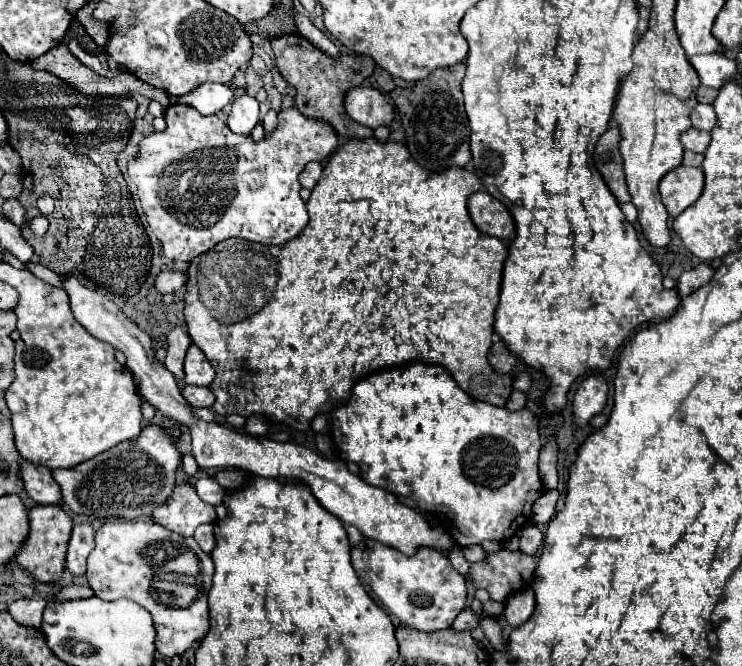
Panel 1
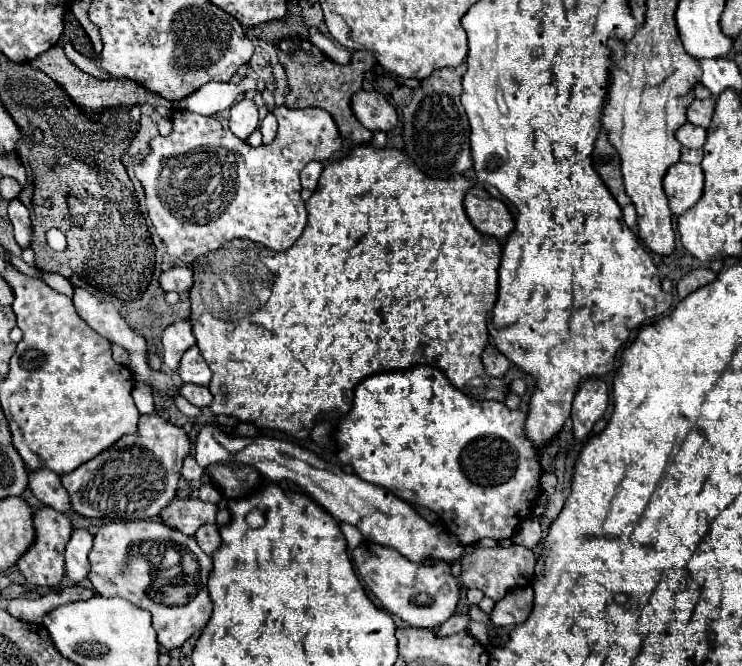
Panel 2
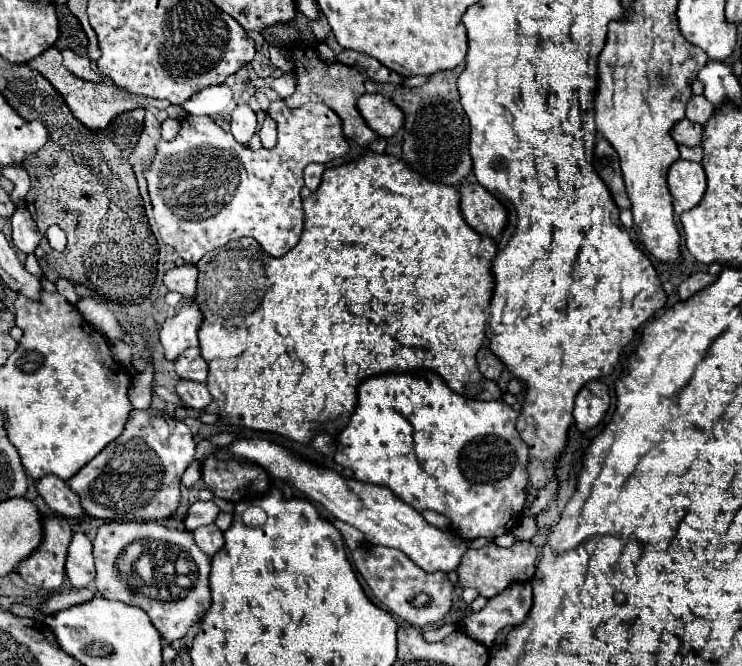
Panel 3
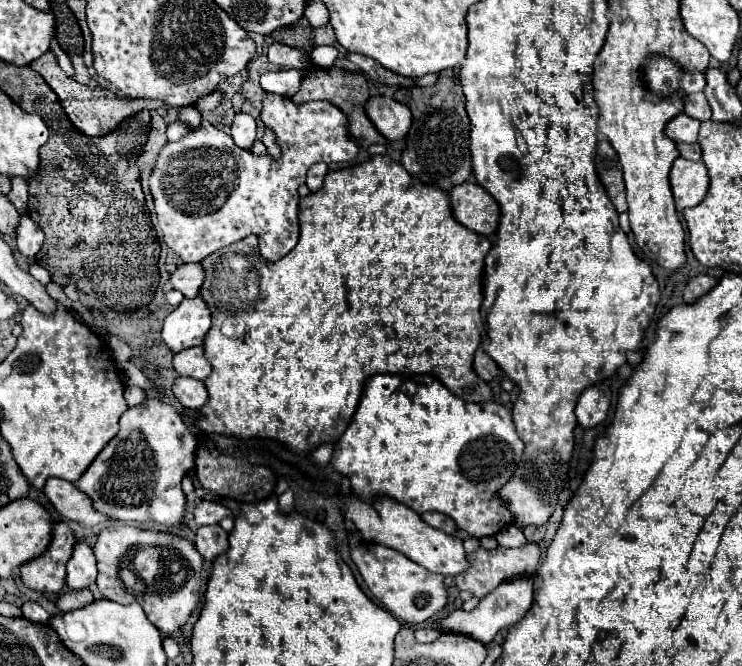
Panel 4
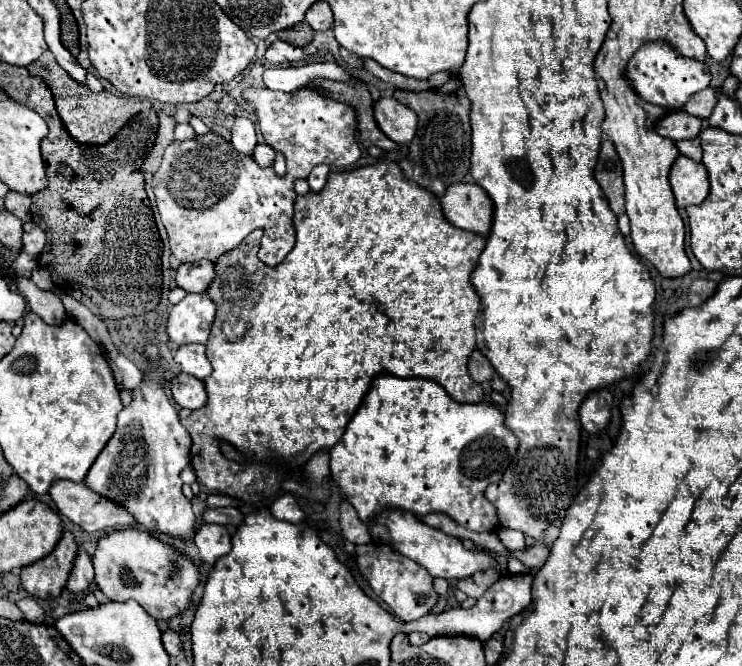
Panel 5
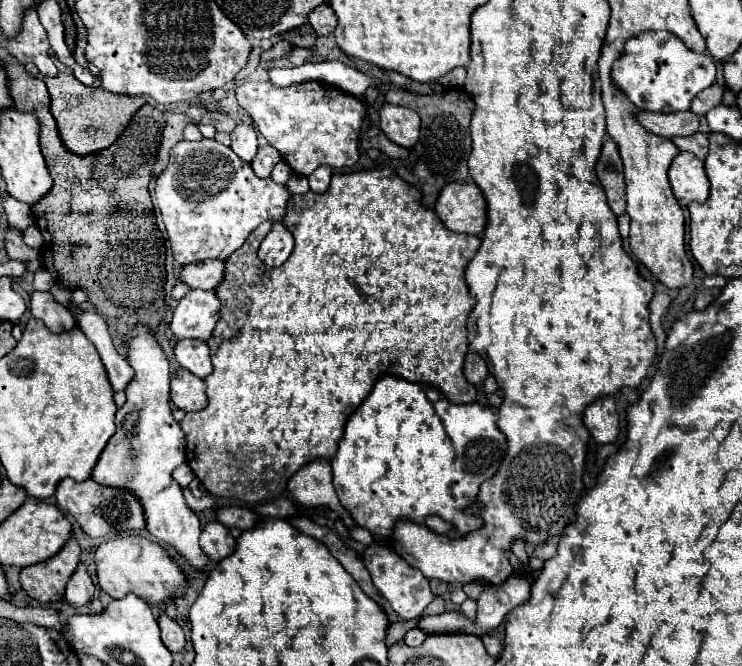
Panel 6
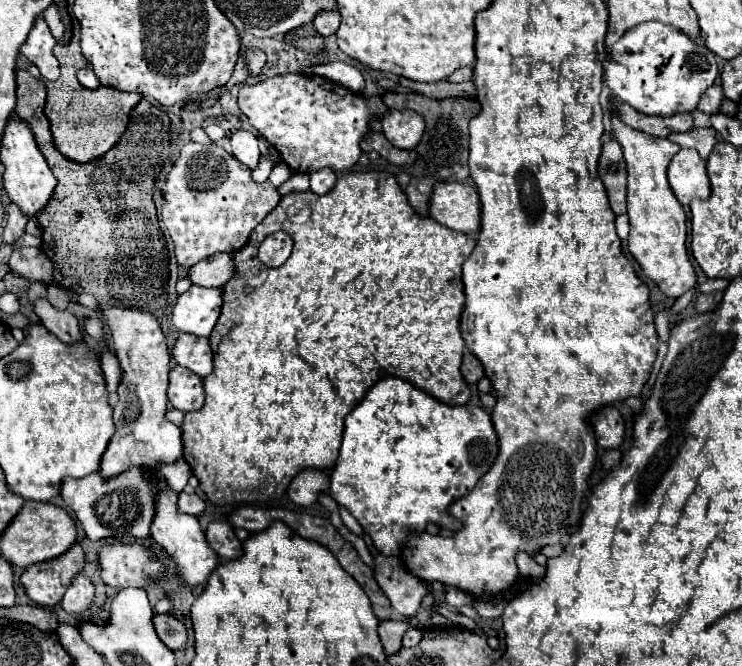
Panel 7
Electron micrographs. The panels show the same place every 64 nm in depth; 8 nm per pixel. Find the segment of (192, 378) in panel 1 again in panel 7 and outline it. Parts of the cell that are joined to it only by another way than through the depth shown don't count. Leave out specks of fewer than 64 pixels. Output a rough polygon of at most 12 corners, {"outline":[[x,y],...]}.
{"outline":[[180,334],[172,356],[200,378],[212,372],[210,338]]}

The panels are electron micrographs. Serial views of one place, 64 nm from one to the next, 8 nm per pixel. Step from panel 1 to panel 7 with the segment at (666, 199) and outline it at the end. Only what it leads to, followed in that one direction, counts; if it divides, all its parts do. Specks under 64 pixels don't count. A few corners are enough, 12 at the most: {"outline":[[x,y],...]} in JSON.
{"outline":[[680,150],[668,166],[674,196],[688,206],[710,196],[706,160]]}

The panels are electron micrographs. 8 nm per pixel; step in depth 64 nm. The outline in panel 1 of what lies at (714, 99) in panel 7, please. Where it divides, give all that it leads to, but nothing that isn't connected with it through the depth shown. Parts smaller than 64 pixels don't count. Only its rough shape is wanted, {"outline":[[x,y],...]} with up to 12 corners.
{"outline":[[696,104],[690,114],[694,128],[716,126],[712,104]]}

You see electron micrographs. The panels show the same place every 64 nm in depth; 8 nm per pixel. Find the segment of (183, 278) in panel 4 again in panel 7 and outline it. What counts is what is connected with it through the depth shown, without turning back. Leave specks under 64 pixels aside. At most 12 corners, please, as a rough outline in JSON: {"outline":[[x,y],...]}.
{"outline":[[214,254],[188,268],[192,282],[224,286],[234,276],[234,260]]}

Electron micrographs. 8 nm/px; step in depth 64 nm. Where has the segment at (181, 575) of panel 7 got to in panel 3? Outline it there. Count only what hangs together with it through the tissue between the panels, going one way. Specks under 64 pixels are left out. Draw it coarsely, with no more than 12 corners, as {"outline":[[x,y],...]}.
{"outline":[[132,410],[68,486],[92,518],[158,522],[196,460],[190,428]]}

